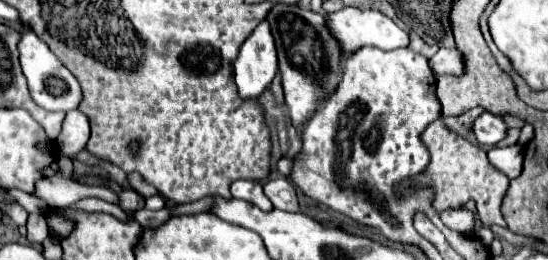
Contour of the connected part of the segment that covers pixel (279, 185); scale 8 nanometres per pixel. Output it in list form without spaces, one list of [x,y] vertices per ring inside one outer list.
[[[273,179],[267,181],[263,187],[265,195],[269,197],[269,201],[273,203],[275,209],[283,209],[283,211],[301,211],[297,195],[295,195],[295,187],[289,179]]]

